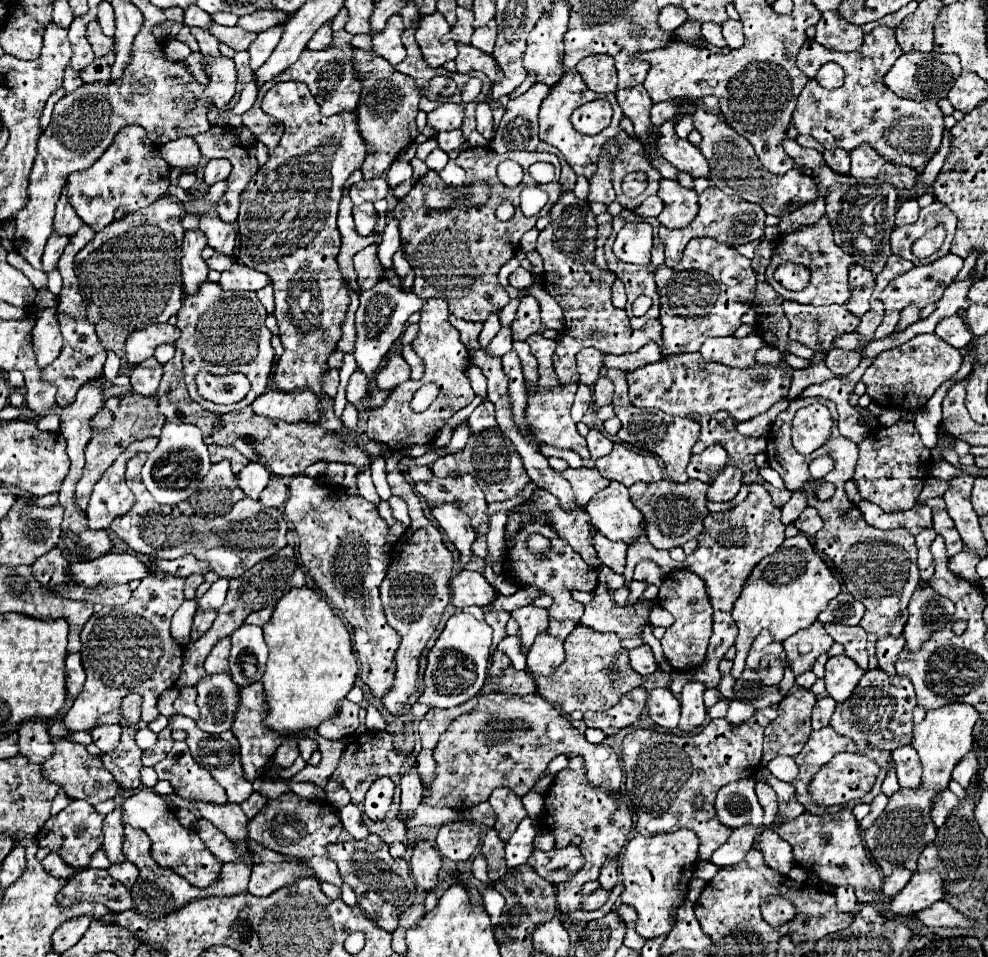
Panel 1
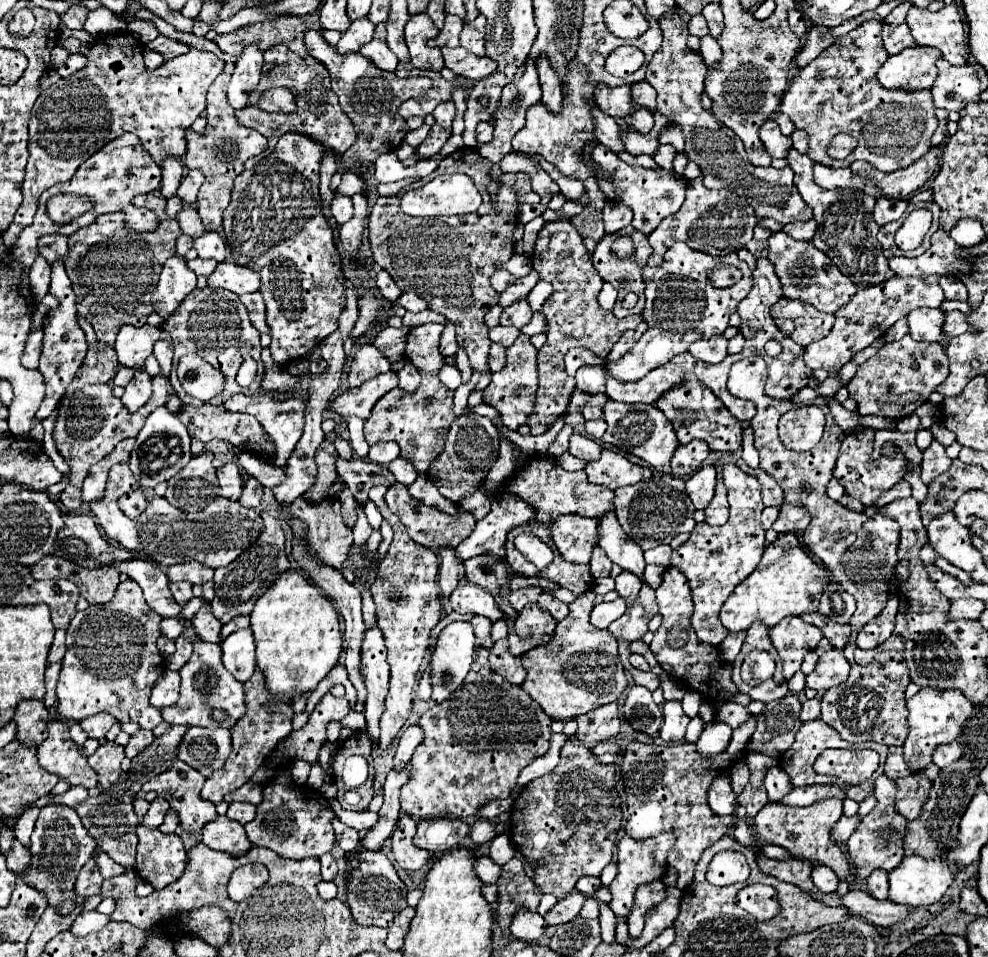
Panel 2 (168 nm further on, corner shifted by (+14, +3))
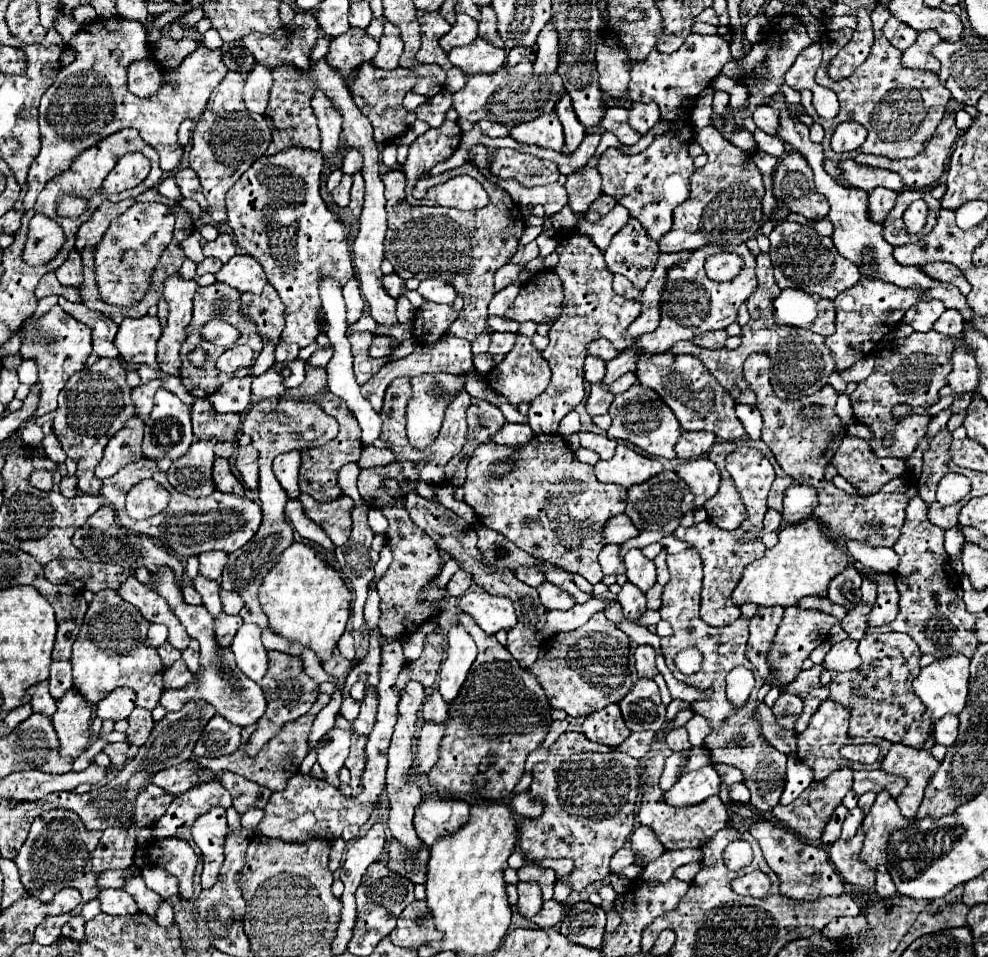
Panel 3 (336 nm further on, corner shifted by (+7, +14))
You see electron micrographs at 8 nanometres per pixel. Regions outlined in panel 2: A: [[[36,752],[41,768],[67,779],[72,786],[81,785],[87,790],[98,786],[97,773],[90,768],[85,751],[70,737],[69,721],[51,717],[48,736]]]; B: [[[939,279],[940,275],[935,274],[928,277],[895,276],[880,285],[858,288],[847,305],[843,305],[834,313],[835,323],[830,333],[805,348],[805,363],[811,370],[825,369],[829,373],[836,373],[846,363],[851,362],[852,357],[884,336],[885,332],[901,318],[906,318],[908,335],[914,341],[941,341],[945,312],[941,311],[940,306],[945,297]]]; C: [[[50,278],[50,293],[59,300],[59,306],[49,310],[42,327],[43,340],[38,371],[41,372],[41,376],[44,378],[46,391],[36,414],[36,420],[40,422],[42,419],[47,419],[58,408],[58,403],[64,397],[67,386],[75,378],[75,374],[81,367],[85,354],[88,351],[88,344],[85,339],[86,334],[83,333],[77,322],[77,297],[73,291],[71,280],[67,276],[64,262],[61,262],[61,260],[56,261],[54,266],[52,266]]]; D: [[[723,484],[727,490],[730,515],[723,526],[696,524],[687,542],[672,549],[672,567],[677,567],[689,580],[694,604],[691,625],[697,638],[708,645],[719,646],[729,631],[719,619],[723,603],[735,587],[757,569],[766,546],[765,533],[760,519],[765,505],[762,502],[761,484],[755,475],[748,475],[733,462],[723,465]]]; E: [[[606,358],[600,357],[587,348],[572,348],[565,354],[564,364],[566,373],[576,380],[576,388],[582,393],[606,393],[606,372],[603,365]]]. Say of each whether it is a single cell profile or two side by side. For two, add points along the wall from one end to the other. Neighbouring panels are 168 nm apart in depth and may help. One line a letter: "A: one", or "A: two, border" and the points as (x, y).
A: one
B: two, border (939, 308), (914, 308), (906, 317)
C: one
D: one
E: two, border (602, 366), (596, 364), (583, 365), (574, 373), (574, 376)

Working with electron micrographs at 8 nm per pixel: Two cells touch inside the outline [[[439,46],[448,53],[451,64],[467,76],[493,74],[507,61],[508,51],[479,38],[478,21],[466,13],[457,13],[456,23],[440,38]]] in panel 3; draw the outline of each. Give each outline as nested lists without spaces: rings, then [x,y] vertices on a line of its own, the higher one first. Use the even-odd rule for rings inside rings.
[[[457,13],[456,23],[440,38],[439,46],[450,53],[454,47],[466,46],[478,37],[478,21],[466,13]]]
[[[477,37],[466,46],[452,48],[448,56],[453,66],[461,68],[467,76],[474,76],[482,73],[493,74],[503,69],[507,52],[505,48],[497,48]]]

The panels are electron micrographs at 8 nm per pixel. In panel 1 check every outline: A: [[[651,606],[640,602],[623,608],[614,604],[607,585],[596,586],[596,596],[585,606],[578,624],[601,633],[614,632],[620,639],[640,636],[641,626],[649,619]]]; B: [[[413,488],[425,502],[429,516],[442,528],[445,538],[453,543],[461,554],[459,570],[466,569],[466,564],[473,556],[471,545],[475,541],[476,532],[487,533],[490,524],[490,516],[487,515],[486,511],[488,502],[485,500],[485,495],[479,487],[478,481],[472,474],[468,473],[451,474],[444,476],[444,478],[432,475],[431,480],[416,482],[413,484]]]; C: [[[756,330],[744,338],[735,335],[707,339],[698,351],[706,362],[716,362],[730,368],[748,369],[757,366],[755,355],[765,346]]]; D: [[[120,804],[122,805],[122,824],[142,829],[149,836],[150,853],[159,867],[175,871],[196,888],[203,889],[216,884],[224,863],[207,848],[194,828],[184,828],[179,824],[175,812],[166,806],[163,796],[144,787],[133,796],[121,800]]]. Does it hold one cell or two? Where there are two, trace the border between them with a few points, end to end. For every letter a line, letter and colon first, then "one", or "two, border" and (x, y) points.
A: one
B: two, border (427, 508), (432, 504), (455, 500), (469, 516), (470, 524), (476, 531)
C: one
D: one

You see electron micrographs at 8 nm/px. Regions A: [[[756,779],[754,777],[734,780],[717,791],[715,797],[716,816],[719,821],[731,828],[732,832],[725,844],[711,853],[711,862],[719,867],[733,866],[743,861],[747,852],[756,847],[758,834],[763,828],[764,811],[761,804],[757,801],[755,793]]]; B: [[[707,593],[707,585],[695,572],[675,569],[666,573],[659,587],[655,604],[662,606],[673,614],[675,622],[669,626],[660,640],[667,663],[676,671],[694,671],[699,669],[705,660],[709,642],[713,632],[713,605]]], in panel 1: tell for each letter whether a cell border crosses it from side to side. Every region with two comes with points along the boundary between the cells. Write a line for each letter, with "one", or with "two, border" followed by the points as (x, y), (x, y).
A: two, border (732, 829), (742, 826), (754, 826), (759, 830)
B: one

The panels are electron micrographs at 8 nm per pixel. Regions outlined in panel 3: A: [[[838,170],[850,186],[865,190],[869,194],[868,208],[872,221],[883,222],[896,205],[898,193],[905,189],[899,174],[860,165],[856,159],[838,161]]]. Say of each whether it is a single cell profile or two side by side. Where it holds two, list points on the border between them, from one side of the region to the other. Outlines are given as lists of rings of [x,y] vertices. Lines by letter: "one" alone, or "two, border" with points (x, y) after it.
A: two, border (867, 193), (878, 186), (892, 189), (897, 193)

